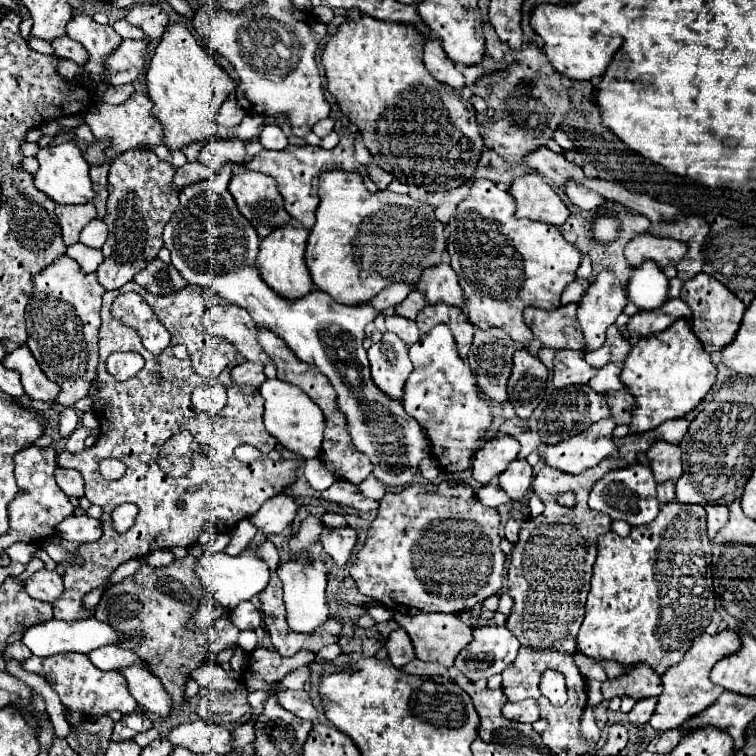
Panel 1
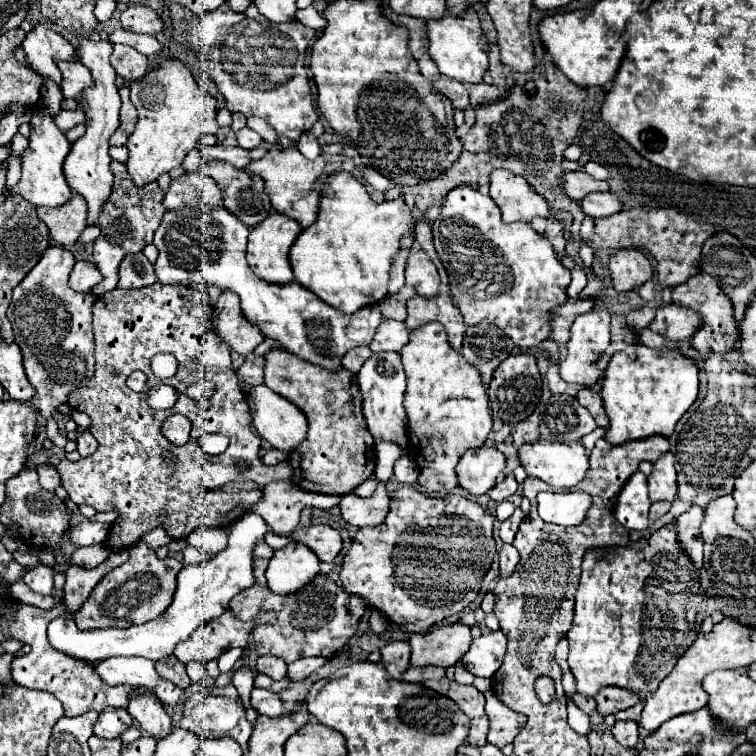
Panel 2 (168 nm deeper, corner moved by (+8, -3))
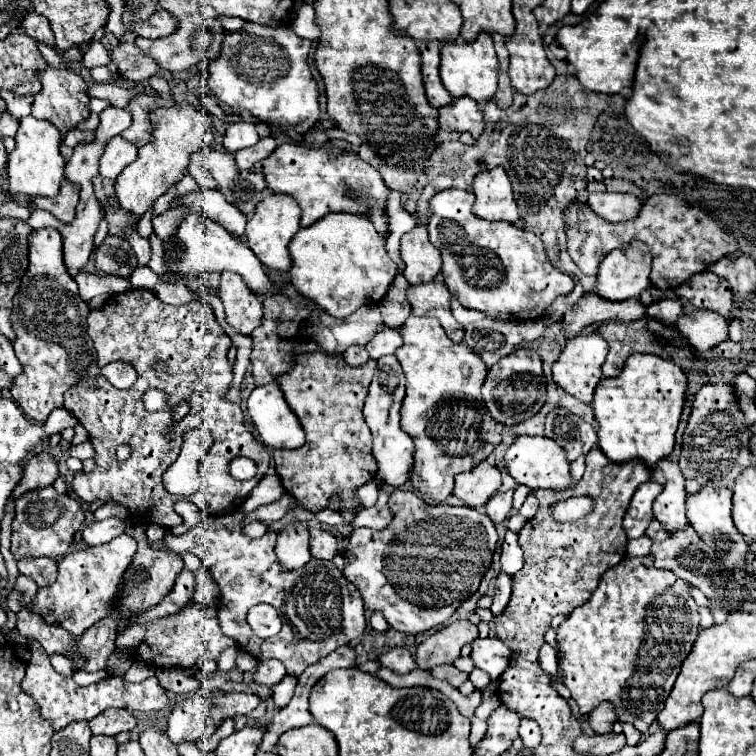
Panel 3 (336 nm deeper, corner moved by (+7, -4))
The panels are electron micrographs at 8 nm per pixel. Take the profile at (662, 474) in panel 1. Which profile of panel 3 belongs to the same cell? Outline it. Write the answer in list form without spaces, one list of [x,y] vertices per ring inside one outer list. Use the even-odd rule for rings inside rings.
[[[665,458],[657,466],[665,474],[667,484],[665,484],[665,490],[653,502],[653,516],[661,522],[661,526],[667,534],[673,534],[673,532],[687,528],[685,478],[683,478],[677,462],[671,462]]]

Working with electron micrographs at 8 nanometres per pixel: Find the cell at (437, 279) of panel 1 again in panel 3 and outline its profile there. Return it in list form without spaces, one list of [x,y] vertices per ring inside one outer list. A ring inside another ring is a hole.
[[[419,222],[401,238],[401,256],[407,264],[403,276],[409,284],[431,282],[441,272],[441,252],[429,242],[427,226]]]

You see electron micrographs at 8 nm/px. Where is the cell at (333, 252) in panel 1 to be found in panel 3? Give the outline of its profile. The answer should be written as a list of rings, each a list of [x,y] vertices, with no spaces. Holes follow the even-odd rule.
[[[327,214],[313,226],[301,228],[295,234],[289,244],[289,254],[293,260],[289,276],[295,290],[335,318],[345,318],[361,306],[375,306],[377,302],[381,302],[389,284],[393,282],[393,278],[389,278],[389,254],[385,250],[385,238],[377,234],[367,216]]]

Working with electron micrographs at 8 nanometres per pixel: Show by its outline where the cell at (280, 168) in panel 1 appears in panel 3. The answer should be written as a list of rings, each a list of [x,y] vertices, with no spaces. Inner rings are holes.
[[[281,144],[275,152],[261,160],[257,168],[265,174],[267,186],[271,192],[287,194],[295,198],[295,202],[303,210],[301,226],[307,228],[313,222],[321,220],[331,212],[349,212],[349,214],[365,214],[375,224],[375,230],[385,238],[389,234],[387,228],[387,196],[389,190],[383,184],[381,174],[361,160],[357,154],[343,152],[333,146],[309,148],[301,144]]]

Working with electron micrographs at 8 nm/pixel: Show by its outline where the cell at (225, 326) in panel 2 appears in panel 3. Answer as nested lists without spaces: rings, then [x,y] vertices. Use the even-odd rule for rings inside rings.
[[[233,272],[221,274],[219,292],[227,322],[241,334],[249,336],[261,324],[261,298],[257,298],[257,294],[245,286],[243,278]]]

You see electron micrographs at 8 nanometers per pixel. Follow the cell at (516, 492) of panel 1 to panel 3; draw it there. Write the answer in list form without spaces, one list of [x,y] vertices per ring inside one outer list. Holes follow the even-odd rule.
[[[513,490],[503,492],[503,494],[495,494],[487,504],[487,516],[493,520],[493,524],[499,524],[503,520],[509,518],[511,512],[511,500],[513,500]]]

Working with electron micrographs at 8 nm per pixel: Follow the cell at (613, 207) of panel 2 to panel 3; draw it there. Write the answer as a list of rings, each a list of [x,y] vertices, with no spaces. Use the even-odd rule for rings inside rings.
[[[597,192],[589,194],[587,204],[605,220],[609,222],[627,222],[633,220],[643,202],[633,194],[611,194],[611,192]]]

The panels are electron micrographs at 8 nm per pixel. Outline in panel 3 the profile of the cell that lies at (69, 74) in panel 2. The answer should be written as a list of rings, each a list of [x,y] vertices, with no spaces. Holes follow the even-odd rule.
[[[115,82],[93,84],[91,88],[87,88],[87,92],[89,92],[91,98],[105,98],[105,100],[109,100],[113,106],[117,106],[117,108],[125,108],[125,106],[127,106],[135,96],[139,96],[139,94],[157,96],[157,92],[155,92],[153,88],[149,88],[149,86],[137,84],[137,86],[133,86],[133,88],[123,88],[123,86],[115,84]]]

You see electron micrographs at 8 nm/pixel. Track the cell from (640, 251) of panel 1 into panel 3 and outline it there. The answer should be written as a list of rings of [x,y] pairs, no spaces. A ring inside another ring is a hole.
[[[633,240],[601,260],[593,292],[611,302],[639,298],[651,286],[649,272],[651,253],[645,243]]]

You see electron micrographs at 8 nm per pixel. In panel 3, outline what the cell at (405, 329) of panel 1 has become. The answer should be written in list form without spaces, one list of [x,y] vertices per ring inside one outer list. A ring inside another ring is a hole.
[[[383,328],[381,332],[377,332],[371,342],[365,346],[369,356],[373,360],[379,360],[381,356],[387,354],[395,354],[395,350],[401,346],[401,334],[399,330],[391,330],[391,328]]]

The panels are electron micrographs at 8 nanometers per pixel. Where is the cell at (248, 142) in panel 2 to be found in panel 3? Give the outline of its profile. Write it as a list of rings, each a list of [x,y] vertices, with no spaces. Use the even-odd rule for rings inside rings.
[[[235,122],[235,124],[229,124],[229,128],[225,130],[223,146],[229,152],[237,152],[237,150],[253,146],[257,140],[259,136],[253,122]]]

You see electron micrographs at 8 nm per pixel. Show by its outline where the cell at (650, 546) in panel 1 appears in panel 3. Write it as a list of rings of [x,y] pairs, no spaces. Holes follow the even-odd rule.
[[[643,556],[643,558],[625,558],[623,562],[619,562],[617,566],[609,568],[603,578],[599,580],[597,590],[593,592],[593,596],[579,608],[575,608],[571,612],[571,616],[567,618],[567,622],[561,622],[557,628],[557,664],[559,664],[559,674],[563,676],[563,684],[571,690],[571,698],[579,704],[579,712],[581,714],[591,714],[601,702],[611,702],[613,708],[617,710],[617,720],[619,722],[627,722],[633,724],[641,734],[645,734],[649,730],[649,726],[657,720],[657,714],[663,710],[663,704],[675,684],[675,678],[679,674],[679,668],[683,664],[683,658],[691,652],[693,642],[699,634],[699,614],[697,614],[697,604],[695,600],[689,596],[689,584],[683,582],[681,578],[677,578],[671,570],[659,570],[653,568],[653,556]]]

